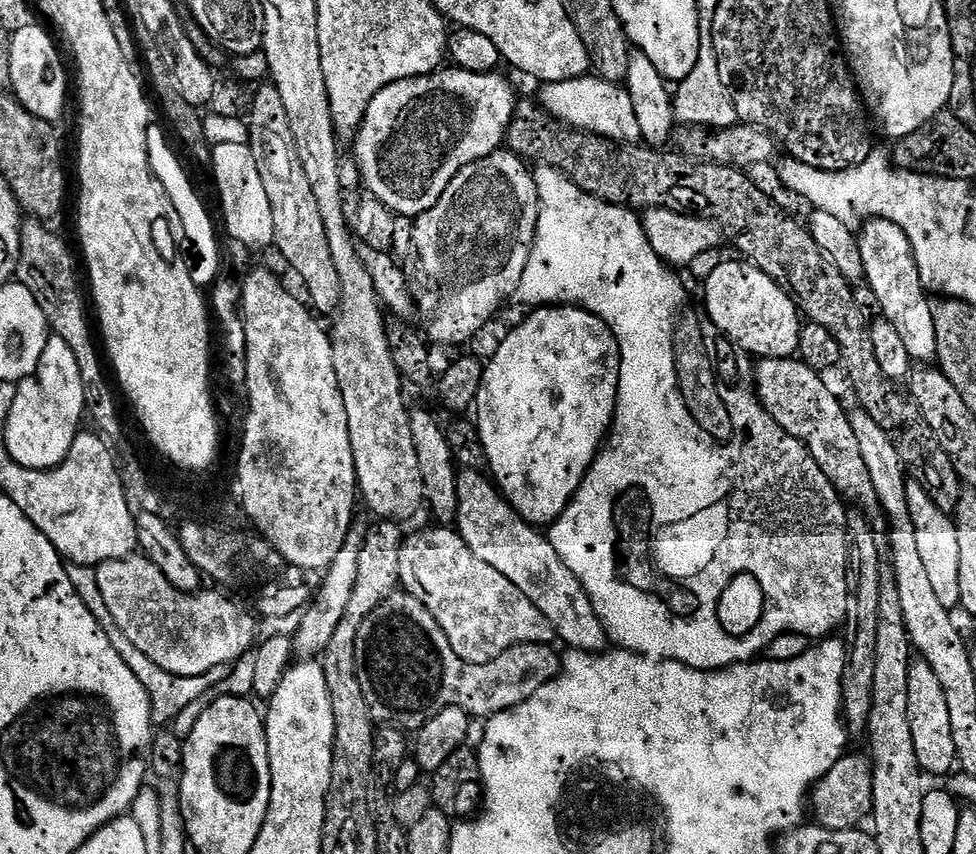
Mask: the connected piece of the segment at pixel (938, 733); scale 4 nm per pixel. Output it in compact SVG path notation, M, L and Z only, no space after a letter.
M913 663L908 670L908 717L914 750L921 769L928 772L948 772L957 763L952 737L952 719L948 709L948 693L940 684L939 675L931 663Z

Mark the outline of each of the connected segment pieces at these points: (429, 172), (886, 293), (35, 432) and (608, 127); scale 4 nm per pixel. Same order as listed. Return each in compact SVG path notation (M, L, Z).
M442 70L442 84L431 74L414 76L411 80L395 80L388 84L370 101L362 123L376 124L374 150L370 150L370 164L359 164L360 174L367 191L387 204L396 216L422 214L441 197L451 179L472 160L483 160L501 147L506 132L504 111L508 104L504 95L508 88L496 84L495 75L486 72Z
M872 218L869 221L858 232L866 284L872 287L872 292L880 303L879 311L897 328L911 359L916 362L935 361L936 335L932 318L934 308L931 303L928 305L928 300L924 297L926 289L920 280L910 242L893 220Z
M52 334L49 335L46 346L42 350L40 364L36 367L35 376L23 381L22 387L16 393L16 401L8 412L4 436L2 442L8 447L8 454L16 464L23 468L38 468L51 470L68 457L72 449L72 443L82 431L80 419L86 416L86 405L90 399L90 393L82 378L80 362L75 350L66 342L66 338Z
M585 74L571 80L545 83L538 97L544 111L555 116L573 129L593 132L596 136L605 136L617 142L636 142L641 139L638 118L630 94L619 83L611 84L608 80L599 80L596 76Z

